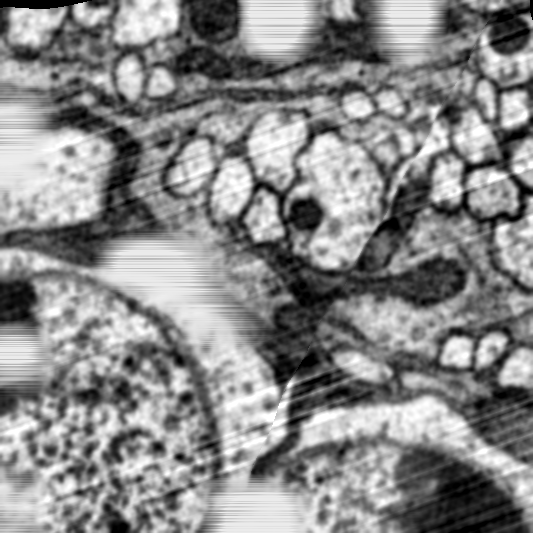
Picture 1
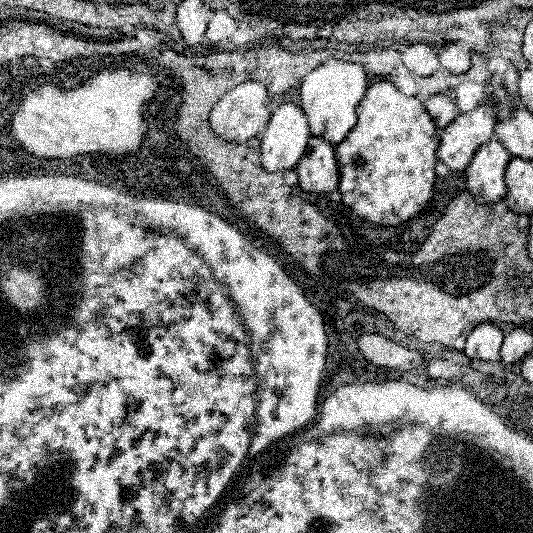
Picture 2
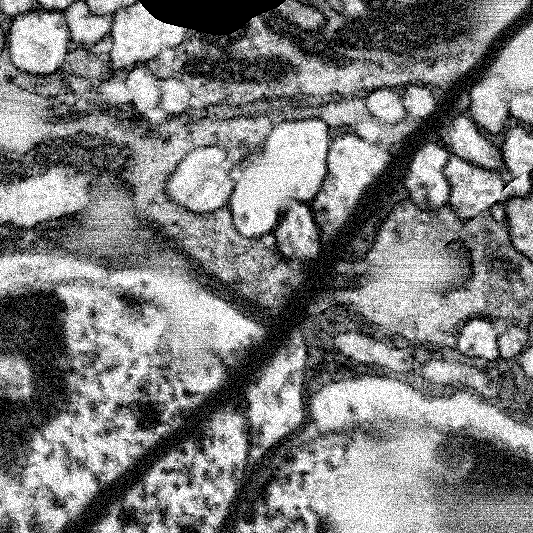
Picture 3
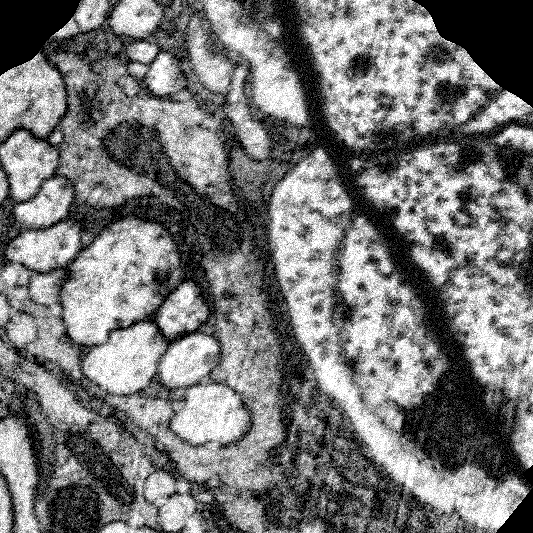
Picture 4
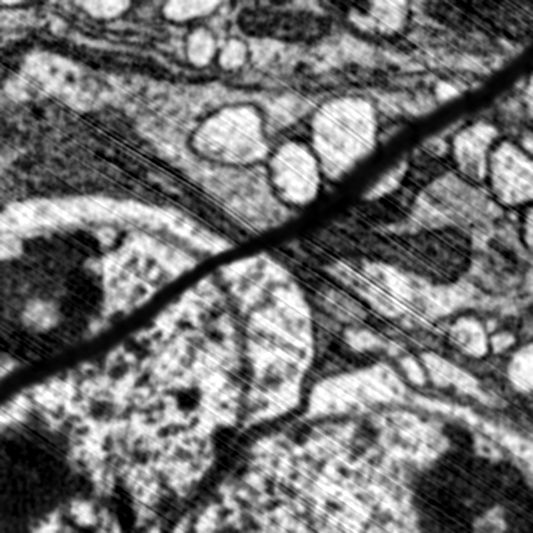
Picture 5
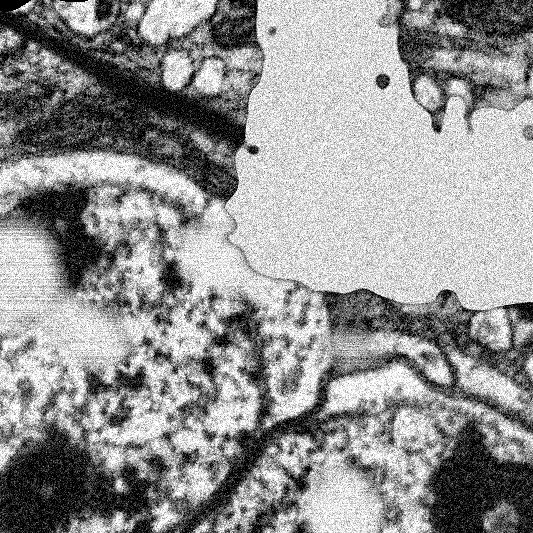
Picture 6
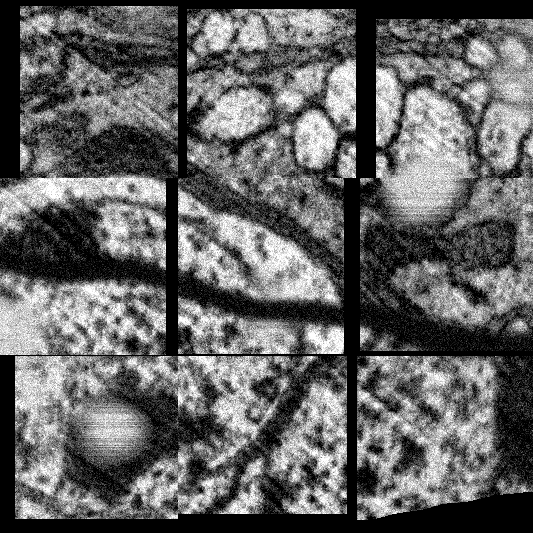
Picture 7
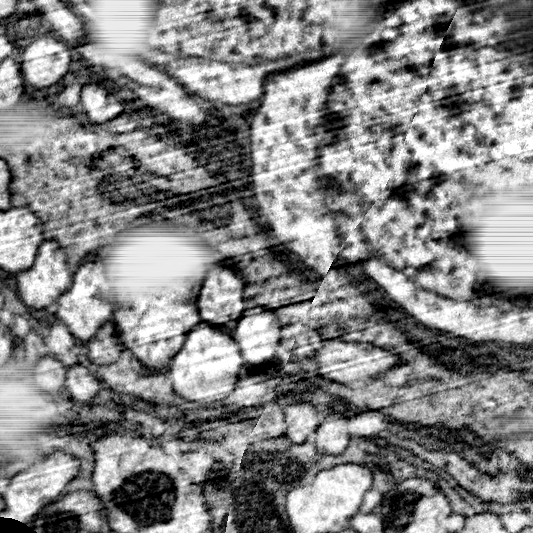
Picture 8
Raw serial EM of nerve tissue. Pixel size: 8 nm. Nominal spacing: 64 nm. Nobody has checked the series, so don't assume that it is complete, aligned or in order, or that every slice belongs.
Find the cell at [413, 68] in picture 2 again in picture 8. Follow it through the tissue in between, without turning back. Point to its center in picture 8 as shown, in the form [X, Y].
[80, 384]

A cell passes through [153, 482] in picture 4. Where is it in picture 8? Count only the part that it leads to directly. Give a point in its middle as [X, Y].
[301, 417]

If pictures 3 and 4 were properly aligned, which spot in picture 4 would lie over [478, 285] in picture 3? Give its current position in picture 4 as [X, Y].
[121, 111]

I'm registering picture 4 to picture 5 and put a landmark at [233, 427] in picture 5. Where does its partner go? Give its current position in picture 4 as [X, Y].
[371, 170]

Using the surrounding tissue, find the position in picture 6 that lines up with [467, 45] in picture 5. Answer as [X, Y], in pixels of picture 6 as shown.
[445, 40]

